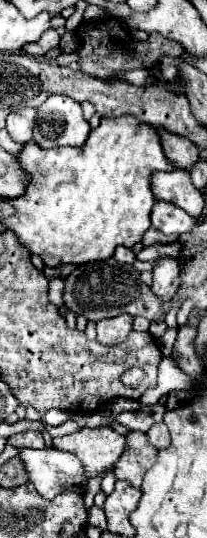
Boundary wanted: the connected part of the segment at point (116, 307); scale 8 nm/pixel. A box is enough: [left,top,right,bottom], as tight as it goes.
[64,257,164,323]

